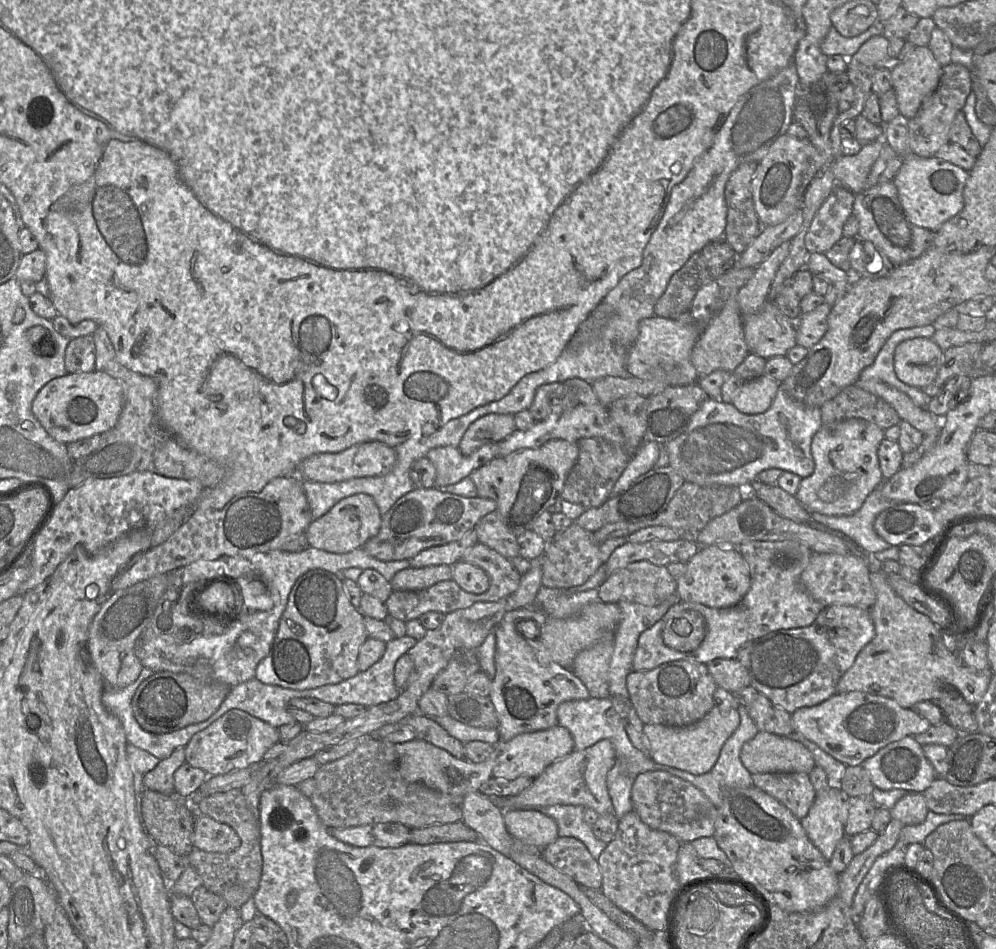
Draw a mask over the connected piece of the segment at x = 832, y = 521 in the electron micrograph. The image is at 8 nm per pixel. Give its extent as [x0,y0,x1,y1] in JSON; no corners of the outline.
[812,485,895,554]

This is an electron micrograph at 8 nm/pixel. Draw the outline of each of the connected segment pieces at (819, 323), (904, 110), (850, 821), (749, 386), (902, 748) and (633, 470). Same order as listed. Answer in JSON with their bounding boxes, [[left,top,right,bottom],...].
[[795,302,832,349],[890,46,943,121],[845,797,877,837],[732,374,779,414],[861,736,937,793],[610,441,662,497]]

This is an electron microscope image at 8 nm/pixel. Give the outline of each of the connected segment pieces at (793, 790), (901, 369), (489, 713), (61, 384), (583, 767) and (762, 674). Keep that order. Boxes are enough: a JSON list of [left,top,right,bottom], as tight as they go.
[[752,773,816,820],[894,338,943,389],[448,693,499,728],[32,370,123,445],[498,739,617,816],[736,606,875,714]]

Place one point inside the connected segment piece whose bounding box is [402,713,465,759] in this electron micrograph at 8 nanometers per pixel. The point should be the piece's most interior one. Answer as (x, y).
(426, 729)

